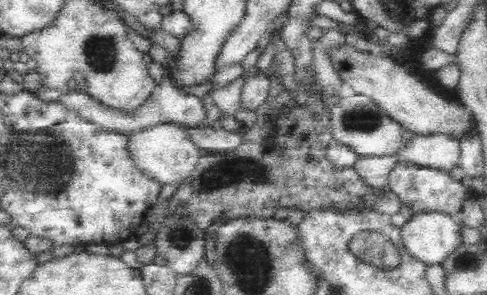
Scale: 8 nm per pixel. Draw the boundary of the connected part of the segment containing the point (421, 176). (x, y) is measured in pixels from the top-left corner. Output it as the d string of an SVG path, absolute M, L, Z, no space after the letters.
M414 164L396 165L388 175L387 183L402 204L416 214L441 212L446 216L458 218L468 194L468 188L461 181L453 180L447 170L418 167Z

